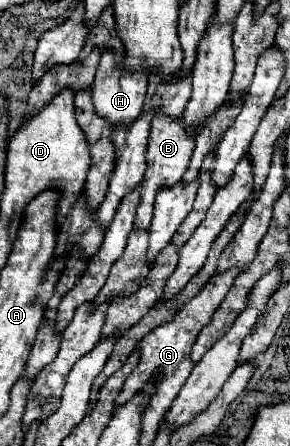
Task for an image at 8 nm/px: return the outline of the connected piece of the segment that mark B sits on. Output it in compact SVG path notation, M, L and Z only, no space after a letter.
M158 116L152 118L148 146L146 146L146 174L144 174L144 180L142 180L140 202L138 202L136 218L134 218L134 228L136 230L148 230L150 228L156 192L162 190L162 188L172 188L176 182L180 182L182 174L188 168L192 150L194 150L194 140L190 140L190 136L186 136L186 130L182 128L182 118L174 120L174 124L166 124L166 120L158 120Z

